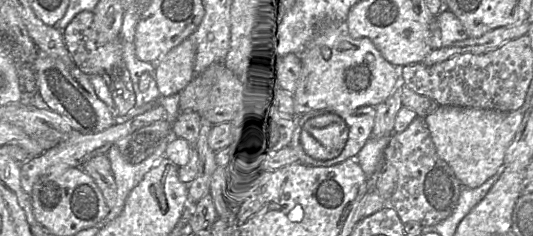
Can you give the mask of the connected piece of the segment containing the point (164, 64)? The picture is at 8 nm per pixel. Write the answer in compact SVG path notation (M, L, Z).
M186 38L154 64L154 74L161 96L180 93L196 75L196 47Z

